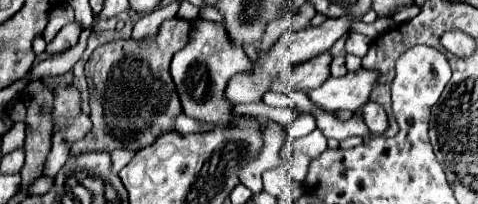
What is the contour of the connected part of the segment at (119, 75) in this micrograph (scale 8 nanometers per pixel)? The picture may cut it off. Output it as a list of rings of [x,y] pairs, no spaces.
[[[184,19],[166,21],[156,37],[140,43],[128,39],[116,39],[94,49],[86,63],[86,77],[90,85],[90,119],[92,129],[82,141],[76,141],[70,149],[72,155],[92,151],[130,149],[138,151],[152,145],[158,137],[168,133],[182,113],[182,105],[170,77],[170,59],[174,51],[188,43],[190,23]]]

